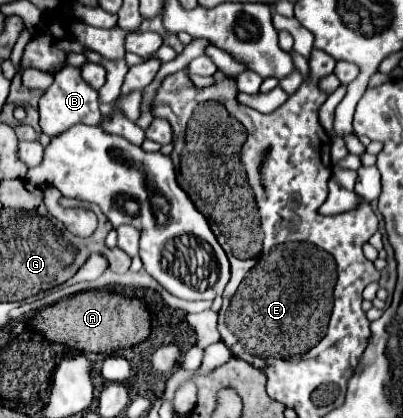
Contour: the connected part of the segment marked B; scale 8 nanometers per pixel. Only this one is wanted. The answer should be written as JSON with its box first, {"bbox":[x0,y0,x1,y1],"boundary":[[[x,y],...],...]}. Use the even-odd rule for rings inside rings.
{"bbox":[39,66,101,136],"boundary":[[[65,66],[55,74],[53,84],[43,92],[43,96],[39,100],[39,126],[47,136],[57,136],[57,134],[69,130],[73,124],[89,124],[89,126],[101,124],[99,96],[97,96],[97,90],[93,90],[81,78],[79,68]]]}

